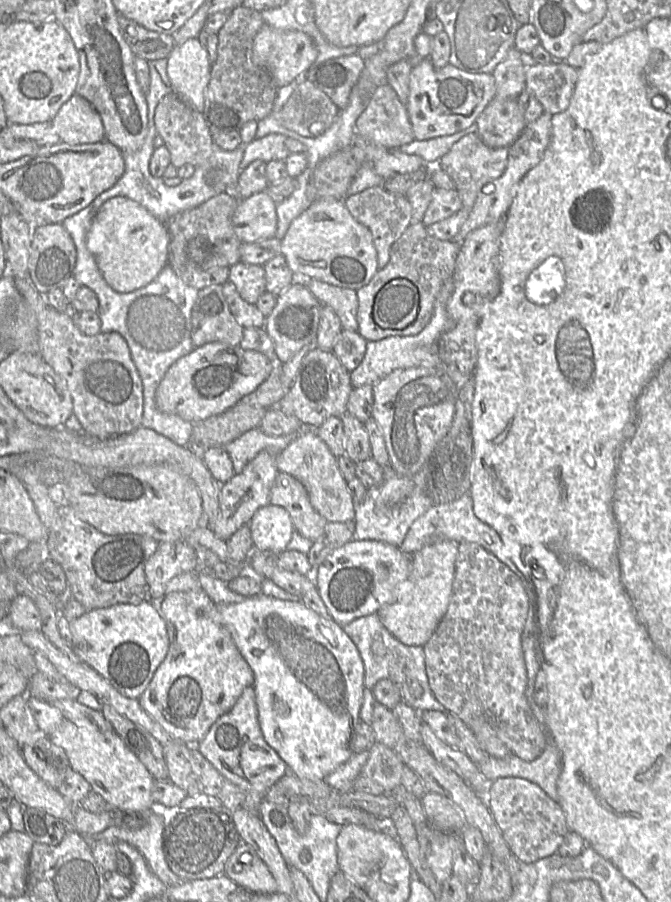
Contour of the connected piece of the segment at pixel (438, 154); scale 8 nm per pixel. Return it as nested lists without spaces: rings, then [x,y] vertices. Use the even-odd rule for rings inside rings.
[[[476,122],[468,128],[452,135],[439,136],[426,140],[414,139],[412,142],[404,144],[398,149],[409,155],[422,157],[426,164],[436,164],[440,158],[450,150],[455,142],[470,133],[477,133]]]

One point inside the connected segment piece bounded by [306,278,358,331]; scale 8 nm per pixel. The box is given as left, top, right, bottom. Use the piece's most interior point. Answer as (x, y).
(344, 301)

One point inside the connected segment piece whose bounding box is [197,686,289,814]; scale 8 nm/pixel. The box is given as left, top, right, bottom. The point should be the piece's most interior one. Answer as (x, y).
(235, 745)

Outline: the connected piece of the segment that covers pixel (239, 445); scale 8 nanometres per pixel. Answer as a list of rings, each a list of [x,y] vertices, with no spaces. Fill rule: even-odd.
[[[259,427],[253,428],[242,434],[239,438],[224,445],[229,454],[234,473],[240,473],[260,451],[266,450],[278,454],[299,434],[286,434],[281,436],[269,436]]]

